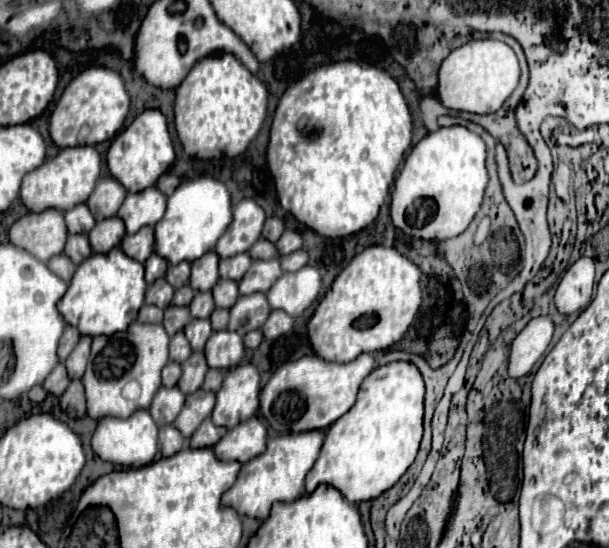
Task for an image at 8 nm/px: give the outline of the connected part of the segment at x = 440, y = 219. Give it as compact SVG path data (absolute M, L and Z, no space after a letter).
M449 126L429 132L413 146L391 194L391 220L409 236L423 240L447 240L467 230L481 208L489 182L487 146L465 126Z

